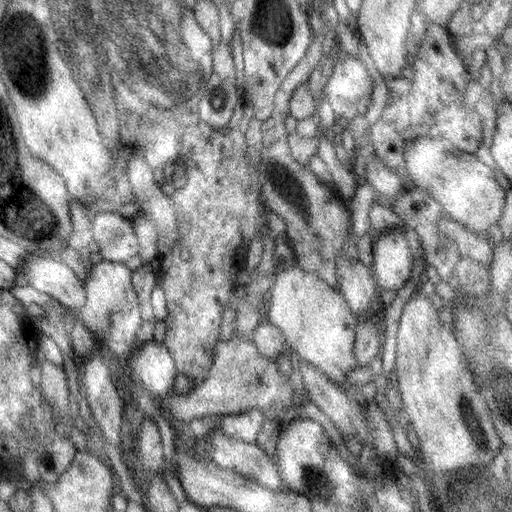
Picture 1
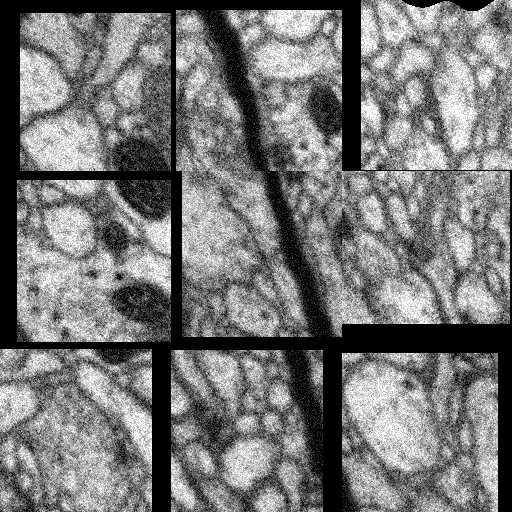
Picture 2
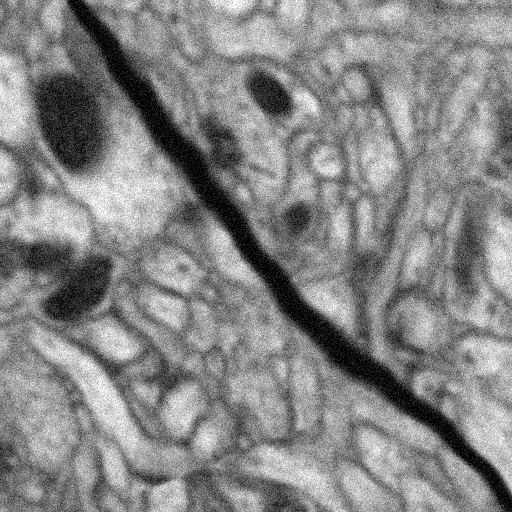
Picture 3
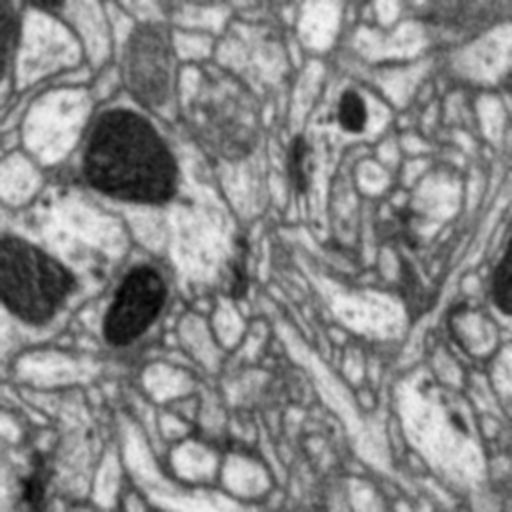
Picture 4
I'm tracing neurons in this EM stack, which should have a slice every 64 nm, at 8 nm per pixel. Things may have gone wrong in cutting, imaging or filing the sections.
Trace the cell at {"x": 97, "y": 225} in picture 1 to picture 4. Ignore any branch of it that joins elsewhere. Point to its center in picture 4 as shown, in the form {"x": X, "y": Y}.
{"x": 228, "y": 326}

